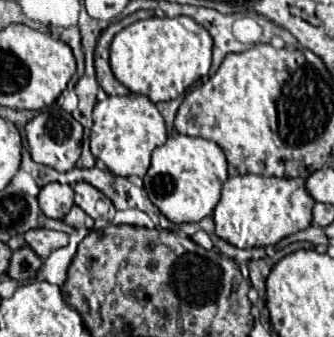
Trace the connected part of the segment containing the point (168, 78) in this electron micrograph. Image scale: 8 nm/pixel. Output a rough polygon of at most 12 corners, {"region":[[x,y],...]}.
{"region":[[191,17],[119,31],[111,71],[171,101],[207,77],[213,39]]}

